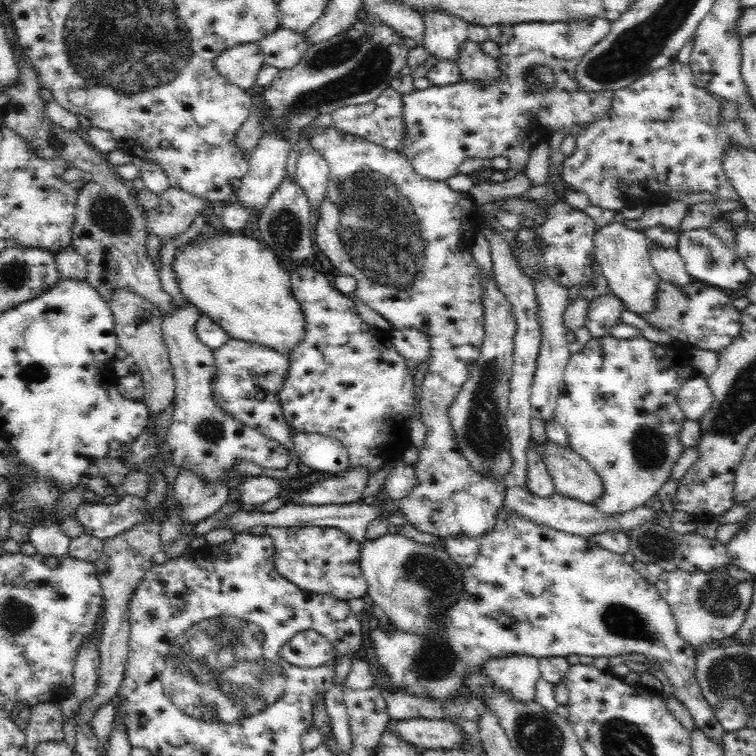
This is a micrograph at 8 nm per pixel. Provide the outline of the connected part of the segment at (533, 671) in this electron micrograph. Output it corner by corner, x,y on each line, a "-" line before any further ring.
524,654
495,656
483,667
496,687
522,701
534,699
536,680
541,676
536,657

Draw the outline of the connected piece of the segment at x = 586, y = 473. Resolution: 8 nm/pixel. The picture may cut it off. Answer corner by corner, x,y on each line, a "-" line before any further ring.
530,437
529,442
530,450
534,450
534,453
540,457
546,471
552,477
555,493
585,503
593,503
598,497
602,496
602,481
594,473
594,468
582,456
579,456
569,447
563,448
560,444
554,444
548,438
544,441
536,441
536,439

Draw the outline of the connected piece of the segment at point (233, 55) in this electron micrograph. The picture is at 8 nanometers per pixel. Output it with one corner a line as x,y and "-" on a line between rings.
246,44
235,48
230,48
224,52
221,52
214,59
215,71
224,79
227,80
232,86
239,88
243,92
250,90
254,86
258,71
264,64
262,55
260,54
260,48
258,44

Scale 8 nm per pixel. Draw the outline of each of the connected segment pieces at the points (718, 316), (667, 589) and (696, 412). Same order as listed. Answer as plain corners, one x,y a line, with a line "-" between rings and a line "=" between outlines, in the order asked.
661,280
658,284
658,292
656,292
656,310
652,312
652,315
640,317
643,317
652,326
665,330
679,342
717,353
722,352
726,346
730,346
742,332
742,313
734,307
732,300
721,289
694,280
684,286
676,286
674,283
=
722,568
694,573
663,571
655,586
672,611
680,636
695,649
734,636
744,624
755,592
755,580
740,582
=
699,375
686,379
678,389
676,402
686,419
697,421
712,404
706,379

